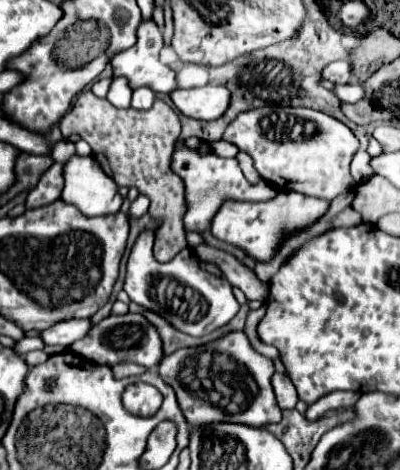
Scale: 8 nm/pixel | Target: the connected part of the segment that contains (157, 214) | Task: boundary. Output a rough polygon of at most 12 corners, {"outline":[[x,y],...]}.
{"outline":[[82,92],[62,118],[118,186],[150,198],[154,256],[188,248],[170,170],[180,120],[156,98],[120,110]]}

